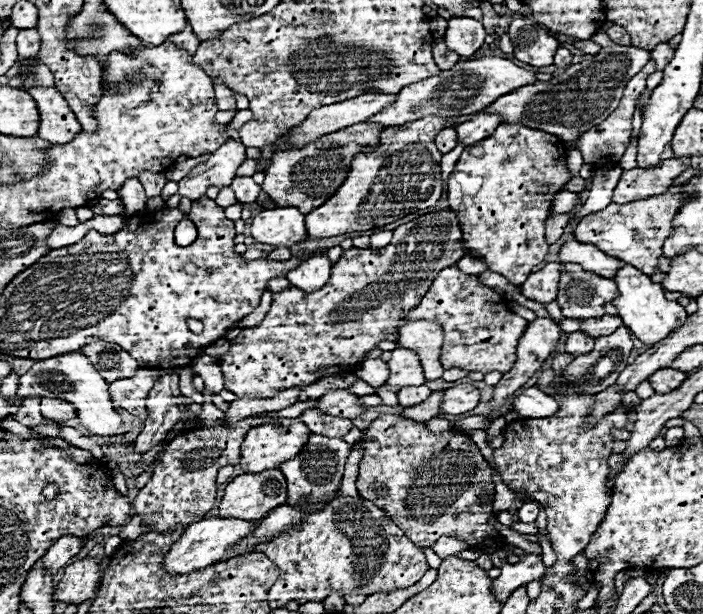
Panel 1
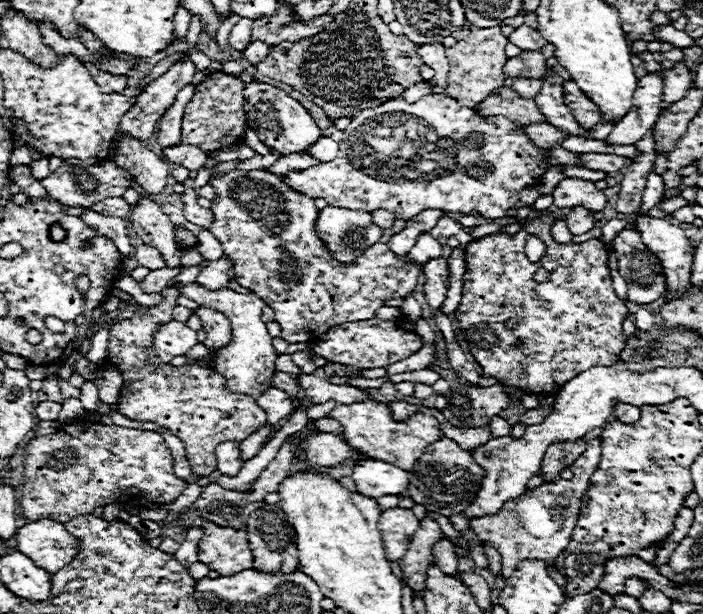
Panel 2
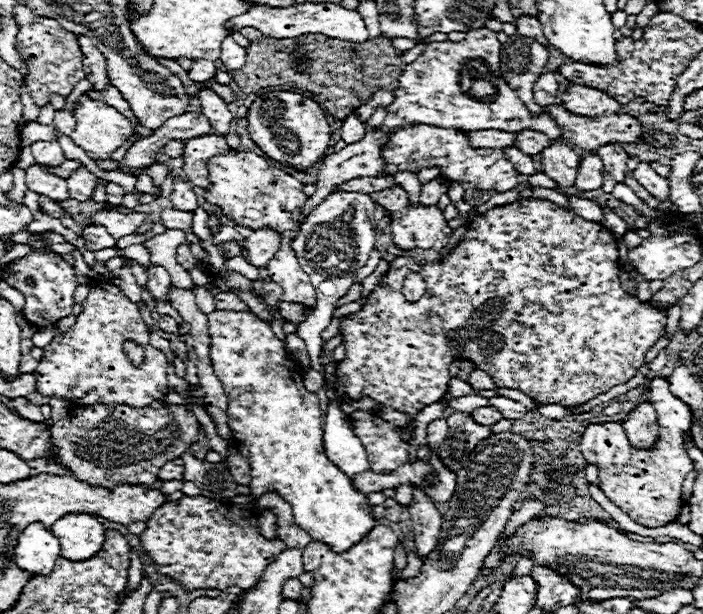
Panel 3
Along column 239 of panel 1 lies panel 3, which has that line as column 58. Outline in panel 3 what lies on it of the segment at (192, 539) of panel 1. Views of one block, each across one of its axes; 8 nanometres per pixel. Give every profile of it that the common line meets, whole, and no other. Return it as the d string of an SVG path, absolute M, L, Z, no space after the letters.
M66 514L50 532L60 542L60 556L72 562L92 558L104 544L104 526L92 514Z

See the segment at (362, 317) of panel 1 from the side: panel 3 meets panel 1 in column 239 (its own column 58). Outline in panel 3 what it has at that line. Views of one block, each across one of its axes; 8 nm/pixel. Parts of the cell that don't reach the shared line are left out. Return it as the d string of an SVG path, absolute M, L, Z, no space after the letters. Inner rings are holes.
M92 282L88 298L82 302L84 312L76 316L76 324L70 332L64 336L56 336L46 348L44 356L34 372L36 378L36 390L44 396L56 396L56 398L72 398L78 404L128 404L134 408L142 408L150 404L152 400L160 400L168 392L168 358L162 350L150 346L150 332L148 326L140 318L140 310L134 302L130 302L118 286L112 282ZM136 340L146 350L146 360L140 368L134 368L126 354L124 354L124 342Z

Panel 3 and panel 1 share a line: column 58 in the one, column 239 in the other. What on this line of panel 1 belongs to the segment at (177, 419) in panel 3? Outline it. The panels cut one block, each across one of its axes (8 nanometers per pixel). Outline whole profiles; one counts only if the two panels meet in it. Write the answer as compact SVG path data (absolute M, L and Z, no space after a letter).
M248 416L236 424L202 426L180 432L164 450L160 462L152 470L148 484L138 492L132 502L134 512L148 522L156 532L168 532L174 524L192 524L192 520L204 520L206 512L216 500L216 472L222 466L236 466L240 462L240 446L250 428L270 424L274 418Z

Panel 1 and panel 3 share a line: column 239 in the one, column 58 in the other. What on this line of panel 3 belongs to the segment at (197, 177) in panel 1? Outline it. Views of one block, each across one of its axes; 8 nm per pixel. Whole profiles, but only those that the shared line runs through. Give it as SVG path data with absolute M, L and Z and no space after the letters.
M56 140L34 142L34 144L30 146L30 150L32 150L32 154L34 154L36 164L40 164L40 166L56 168L56 166L60 166L60 164L66 160L66 156L64 156L64 152L62 152L62 148L60 148L60 144L58 144Z

